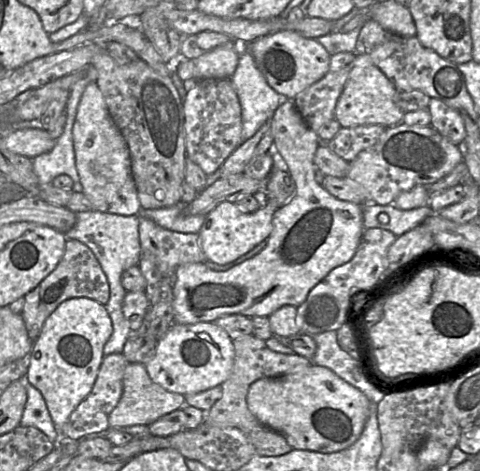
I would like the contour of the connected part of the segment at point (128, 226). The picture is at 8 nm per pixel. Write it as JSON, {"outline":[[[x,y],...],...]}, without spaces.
{"outline":[[[99,211],[76,213],[75,225],[64,235],[66,239],[75,239],[85,244],[95,255],[110,288],[110,298],[104,305],[113,325],[113,332],[106,342],[104,356],[122,353],[127,338],[131,332],[128,321],[122,311],[122,304],[127,291],[121,283],[121,276],[125,270],[138,266],[141,257],[139,241],[139,217],[137,215],[123,216]]]}

